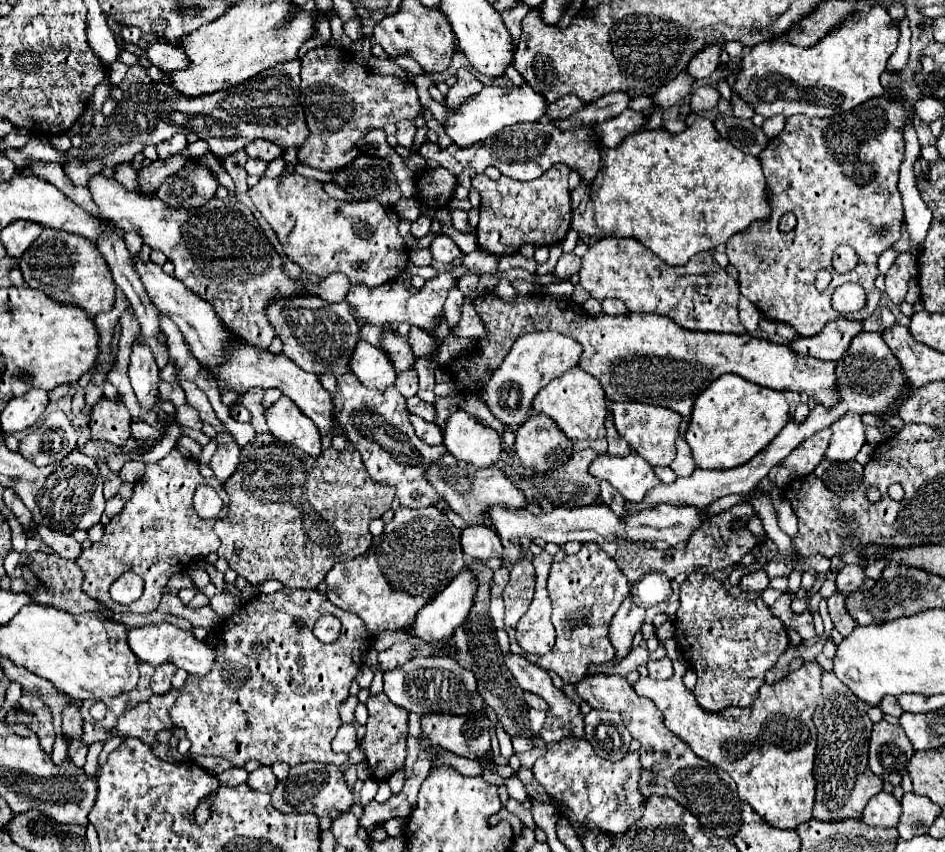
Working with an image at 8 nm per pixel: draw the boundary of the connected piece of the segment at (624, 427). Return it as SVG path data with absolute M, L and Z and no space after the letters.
M612 403L610 411L620 437L624 437L630 443L630 447L638 455L642 455L652 467L670 465L674 461L676 457L674 441L678 437L678 427L682 423L680 413L660 405L646 405L646 403Z

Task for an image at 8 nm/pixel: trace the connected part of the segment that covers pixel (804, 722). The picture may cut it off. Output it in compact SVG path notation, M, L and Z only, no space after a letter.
M798 669L786 675L774 685L762 685L760 695L752 707L730 707L718 713L702 711L696 703L694 693L688 691L680 675L672 675L666 681L656 681L650 677L640 677L632 689L640 697L648 697L664 715L664 725L684 741L700 759L714 767L724 769L738 785L738 797L742 803L752 805L752 809L772 827L796 829L812 817L816 794L816 780L812 775L812 765L816 757L816 727L812 723L812 713L816 709L816 699L820 697L820 677L812 669Z

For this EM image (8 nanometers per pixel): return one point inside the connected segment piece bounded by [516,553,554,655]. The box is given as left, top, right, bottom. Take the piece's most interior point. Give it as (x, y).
(534, 634)

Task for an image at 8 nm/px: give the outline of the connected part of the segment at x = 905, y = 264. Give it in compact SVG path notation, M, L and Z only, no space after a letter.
M900 255L886 273L886 293L894 305L900 307L904 301L912 275L916 275L916 259L912 255Z

